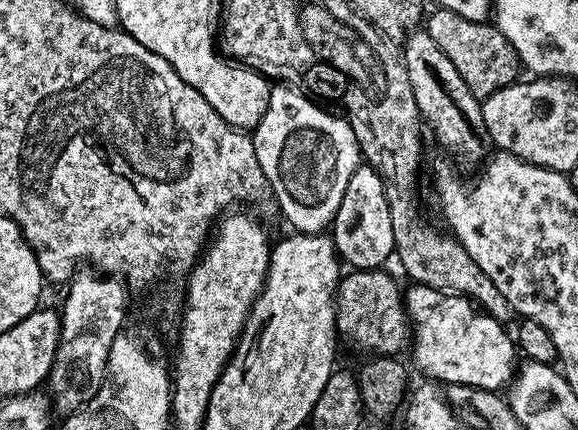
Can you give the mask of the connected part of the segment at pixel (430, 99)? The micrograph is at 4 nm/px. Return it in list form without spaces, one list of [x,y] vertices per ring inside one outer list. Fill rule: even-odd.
[[[412,30],[403,44],[403,60],[405,73],[409,73],[409,89],[413,89],[419,114],[426,126],[427,123],[431,126],[436,141],[459,163],[482,164],[485,154],[483,155],[484,140],[481,138],[481,100],[471,92],[469,85],[465,85],[461,73],[457,73],[453,61],[445,57],[441,45],[437,45],[437,41],[429,37],[427,30]]]

